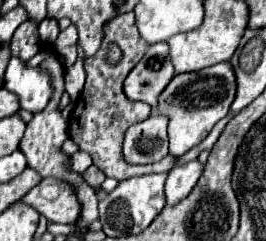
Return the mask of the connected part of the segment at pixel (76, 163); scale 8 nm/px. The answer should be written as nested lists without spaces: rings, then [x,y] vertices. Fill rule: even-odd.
[[[77,151],[73,156],[71,156],[71,170],[82,174],[91,164],[92,158],[83,151]]]

